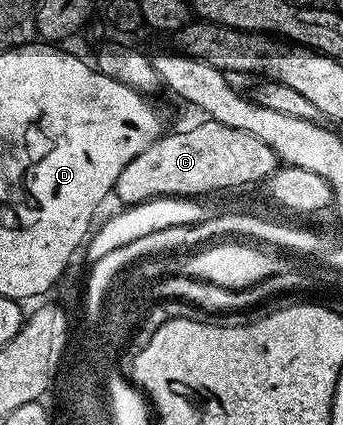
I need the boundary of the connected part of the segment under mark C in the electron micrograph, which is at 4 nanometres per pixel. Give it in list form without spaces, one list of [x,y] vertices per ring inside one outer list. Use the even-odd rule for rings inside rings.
[[[204,118],[202,122],[197,124],[196,127],[187,127],[184,131],[175,131],[172,135],[164,133],[160,135],[157,141],[153,141],[149,145],[149,149],[145,149],[145,153],[137,153],[137,157],[133,157],[133,161],[129,161],[129,165],[125,165],[125,169],[121,169],[121,173],[115,182],[114,198],[119,198],[120,204],[130,205],[132,203],[144,203],[150,199],[160,199],[163,195],[179,195],[183,199],[207,197],[210,196],[207,195],[210,191],[227,191],[230,187],[251,187],[254,183],[262,184],[280,166],[279,158],[275,155],[273,149],[269,149],[269,145],[265,145],[265,141],[253,137],[253,133],[245,133],[245,129],[233,129],[233,125],[221,125],[209,118]]]

